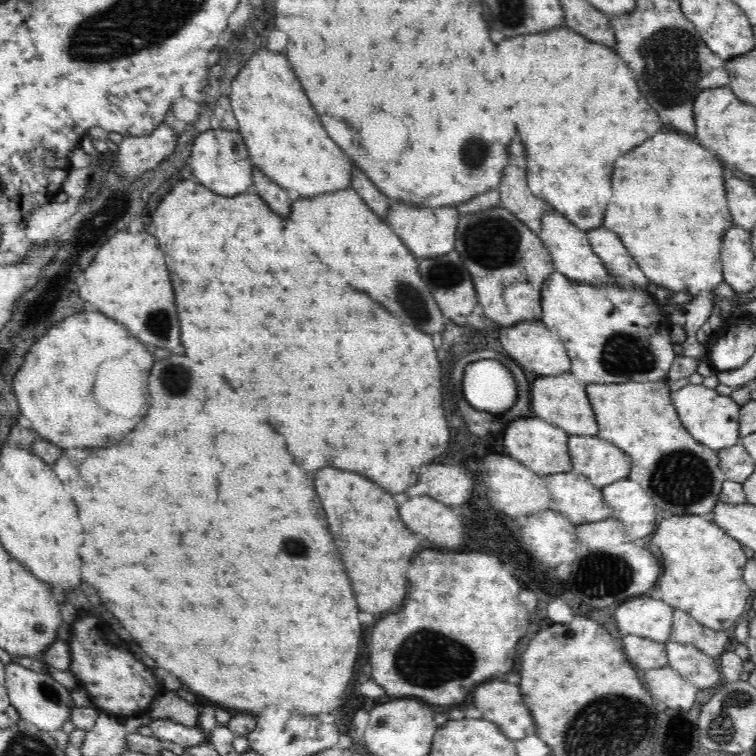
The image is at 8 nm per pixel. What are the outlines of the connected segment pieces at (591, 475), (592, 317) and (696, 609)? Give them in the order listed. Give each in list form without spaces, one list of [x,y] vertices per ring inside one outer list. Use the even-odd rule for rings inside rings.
[[[569,435],[567,452],[573,471],[586,476],[597,489],[629,478],[630,457],[598,436]]]
[[[554,271],[543,281],[540,320],[559,337],[570,357],[571,374],[583,384],[665,381],[675,354],[666,308],[646,289],[622,287],[617,281],[594,285],[573,281]]]
[[[675,512],[655,524],[652,544],[662,556],[661,572],[655,581],[660,598],[675,610],[684,611],[711,629],[738,627],[746,600],[754,594],[745,583],[743,570],[748,558],[742,544],[728,536],[714,521],[702,515]]]

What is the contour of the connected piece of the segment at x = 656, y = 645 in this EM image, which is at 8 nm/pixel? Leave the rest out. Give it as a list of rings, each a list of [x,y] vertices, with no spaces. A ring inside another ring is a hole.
[[[634,634],[618,635],[622,650],[631,664],[642,671],[668,666],[665,643]]]

